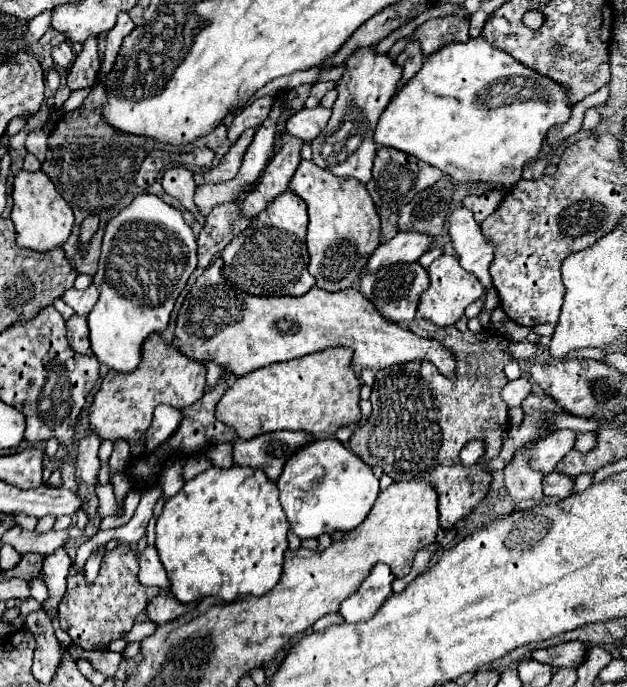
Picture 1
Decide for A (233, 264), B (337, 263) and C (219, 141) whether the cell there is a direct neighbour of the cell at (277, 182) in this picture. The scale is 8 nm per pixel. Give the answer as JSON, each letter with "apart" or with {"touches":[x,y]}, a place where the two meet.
{"A":{"touches":[270,202]},"B":{"touches":[293,174]},"C":"apart"}

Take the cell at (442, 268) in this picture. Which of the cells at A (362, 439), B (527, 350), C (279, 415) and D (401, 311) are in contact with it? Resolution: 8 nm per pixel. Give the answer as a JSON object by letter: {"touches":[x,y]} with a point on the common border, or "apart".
{"A":{"touches":[433,322]},"B":"apart","C":"apart","D":{"touches":[423,292]}}

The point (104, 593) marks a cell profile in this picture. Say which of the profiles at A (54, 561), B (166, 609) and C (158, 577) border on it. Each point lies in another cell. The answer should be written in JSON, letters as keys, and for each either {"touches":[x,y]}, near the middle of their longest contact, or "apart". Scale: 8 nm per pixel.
{"A":{"touches":[65,589]},"B":{"touches":[151,599]},"C":{"touches":[139,579]}}

